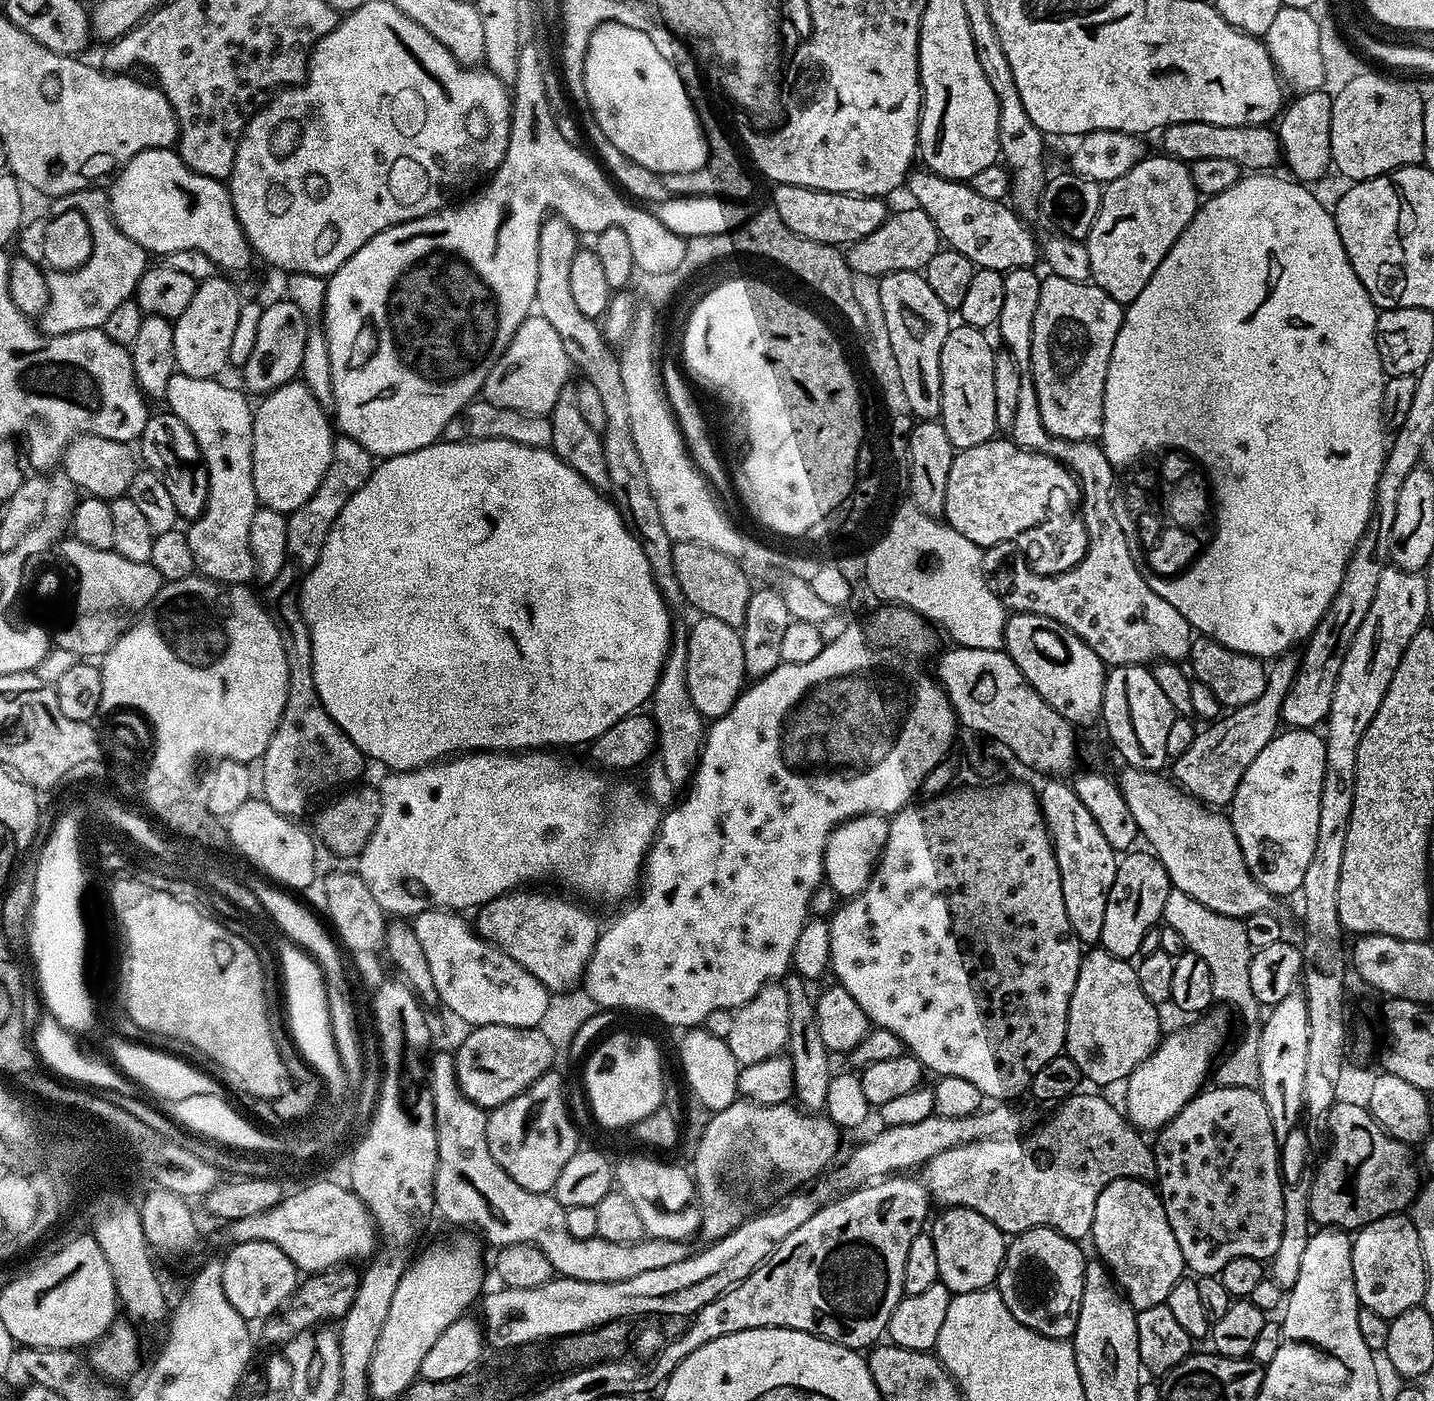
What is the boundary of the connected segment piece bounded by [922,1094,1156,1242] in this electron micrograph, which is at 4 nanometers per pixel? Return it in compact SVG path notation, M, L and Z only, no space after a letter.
M1077 1094L1068 1097L1067 1100L1059 1101L1055 1105L1056 1113L1049 1118L1045 1124L1040 1124L1033 1130L1029 1136L1025 1134L1009 1136L1002 1140L979 1140L970 1142L962 1146L954 1146L954 1150L942 1150L936 1158L930 1158L930 1162L924 1165L922 1169L922 1179L927 1187L929 1197L936 1200L944 1208L969 1208L978 1210L982 1218L990 1218L994 1226L998 1226L1005 1234L1019 1234L1030 1230L1031 1228L1053 1228L1058 1234L1068 1236L1074 1241L1083 1241L1090 1233L1092 1223L1094 1222L1095 1203L1098 1202L1098 1196L1102 1190L1106 1189L1107 1184L1114 1179L1138 1179L1151 1181L1156 1174L1156 1154L1151 1143L1143 1140L1141 1133L1129 1122L1127 1115L1119 1107L1116 1108L1104 1096L1084 1096Z

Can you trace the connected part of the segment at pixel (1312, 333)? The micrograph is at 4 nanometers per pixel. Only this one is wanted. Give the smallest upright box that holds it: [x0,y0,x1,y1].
[1100,174,1386,658]

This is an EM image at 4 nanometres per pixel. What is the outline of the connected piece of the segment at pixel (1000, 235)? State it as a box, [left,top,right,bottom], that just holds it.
[906,170,1038,274]

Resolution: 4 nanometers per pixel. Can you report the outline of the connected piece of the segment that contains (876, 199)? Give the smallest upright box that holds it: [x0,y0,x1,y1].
[770,184,890,246]

